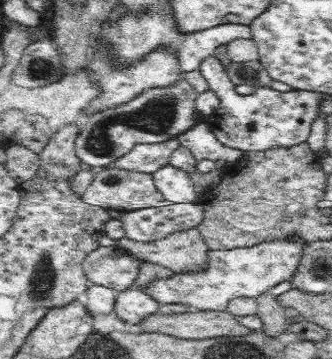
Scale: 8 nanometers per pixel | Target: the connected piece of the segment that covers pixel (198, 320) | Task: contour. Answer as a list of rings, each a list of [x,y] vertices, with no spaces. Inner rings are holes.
[[[195,311],[162,315],[160,312],[146,316],[138,325],[138,331],[163,333],[180,339],[210,339],[224,335],[236,337],[252,330],[242,326],[236,316],[227,311]]]

